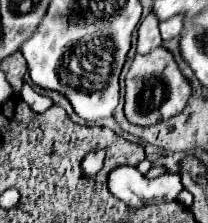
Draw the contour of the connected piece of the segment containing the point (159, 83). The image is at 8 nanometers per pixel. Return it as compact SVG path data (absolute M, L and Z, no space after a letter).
M164 48L152 50L152 54L140 56L136 54L130 70L126 74L126 96L124 96L124 114L128 122L136 126L154 126L162 120L168 120L180 110L184 110L188 98L192 94L192 88L188 80L180 74L178 64L174 62L174 56Z

